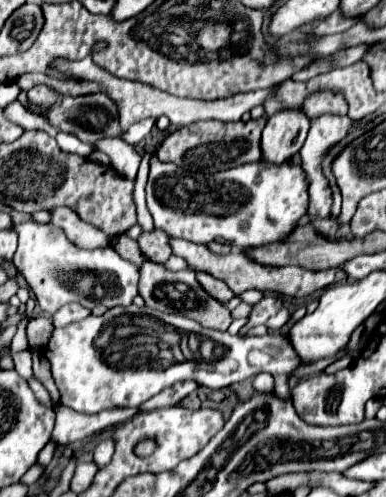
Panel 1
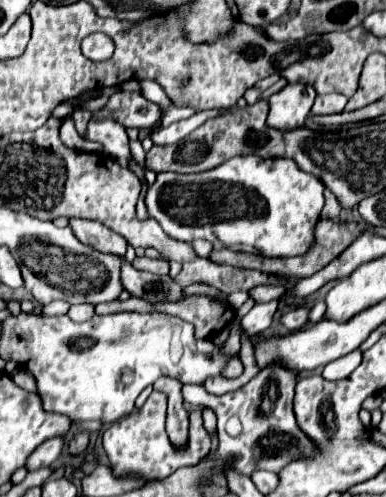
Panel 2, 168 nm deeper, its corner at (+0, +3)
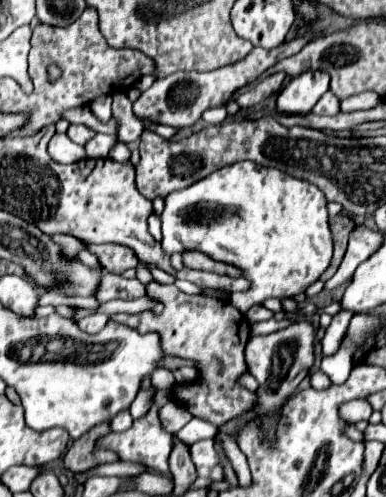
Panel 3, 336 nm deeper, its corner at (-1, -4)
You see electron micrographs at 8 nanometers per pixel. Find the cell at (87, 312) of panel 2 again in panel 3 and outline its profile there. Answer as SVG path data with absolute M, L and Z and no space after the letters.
M96 313L96 315L88 315L88 317L82 317L80 321L78 321L78 327L82 329L82 331L86 331L86 333L98 333L98 331L102 331L102 327L106 327L106 323L108 323L108 315L102 315L102 313Z

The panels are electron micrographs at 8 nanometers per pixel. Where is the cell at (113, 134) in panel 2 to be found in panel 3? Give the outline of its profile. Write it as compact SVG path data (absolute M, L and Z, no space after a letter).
M70 125L70 127L68 127L68 131L66 131L66 135L68 135L74 143L84 145L84 141L86 141L86 139L94 137L94 131L90 131L88 127L82 127L82 125Z

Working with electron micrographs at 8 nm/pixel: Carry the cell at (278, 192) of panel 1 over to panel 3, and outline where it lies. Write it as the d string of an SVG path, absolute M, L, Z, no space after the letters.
M250 161L226 165L214 171L214 175L208 175L182 191L170 193L166 197L166 207L160 221L164 235L162 249L168 255L194 249L210 255L210 259L234 265L242 271L244 279L250 283L250 289L240 293L240 297L230 297L240 311L248 311L252 305L262 303L268 297L284 299L306 291L320 279L332 259L332 233L328 227L326 197L322 191L312 183L286 175L284 171L258 167Z

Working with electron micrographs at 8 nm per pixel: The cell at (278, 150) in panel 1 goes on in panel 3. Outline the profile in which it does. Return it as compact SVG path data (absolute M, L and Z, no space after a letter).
M304 71L290 79L278 95L278 111L282 113L308 113L314 103L328 91L330 75L324 71Z

